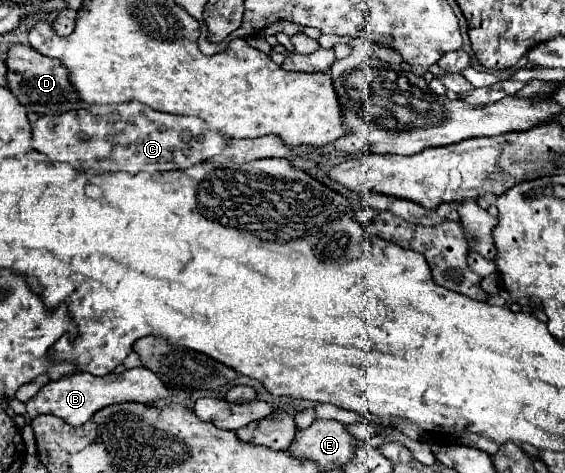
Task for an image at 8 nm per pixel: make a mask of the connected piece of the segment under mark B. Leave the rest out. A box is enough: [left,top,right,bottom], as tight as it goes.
[26,368,170,426]

